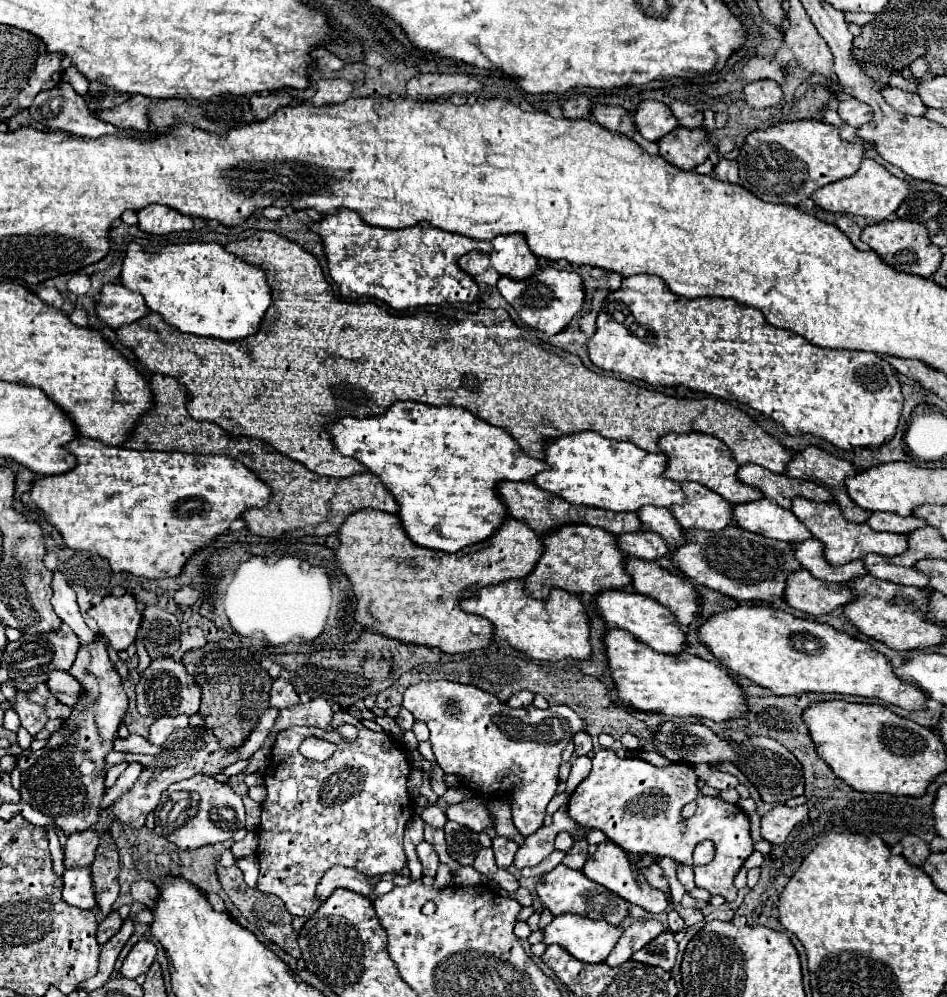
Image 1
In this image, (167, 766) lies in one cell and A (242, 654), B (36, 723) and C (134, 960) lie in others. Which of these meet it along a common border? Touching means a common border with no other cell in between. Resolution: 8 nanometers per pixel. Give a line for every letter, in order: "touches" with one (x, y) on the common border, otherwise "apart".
A: touches (243, 742)
B: apart
C: apart

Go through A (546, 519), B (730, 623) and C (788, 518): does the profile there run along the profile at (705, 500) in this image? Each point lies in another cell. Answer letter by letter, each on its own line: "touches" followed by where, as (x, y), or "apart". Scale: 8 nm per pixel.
A: apart
B: apart
C: touches (731, 514)

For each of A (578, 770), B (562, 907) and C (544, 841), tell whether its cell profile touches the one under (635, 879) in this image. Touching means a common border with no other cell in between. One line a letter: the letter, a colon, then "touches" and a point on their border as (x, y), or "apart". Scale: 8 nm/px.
A: apart
B: touches (605, 887)
C: apart

